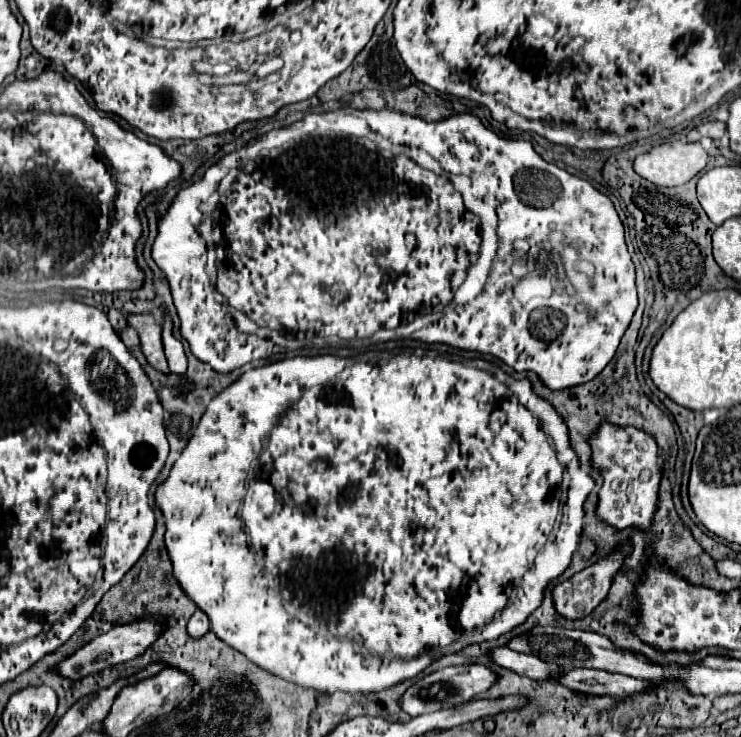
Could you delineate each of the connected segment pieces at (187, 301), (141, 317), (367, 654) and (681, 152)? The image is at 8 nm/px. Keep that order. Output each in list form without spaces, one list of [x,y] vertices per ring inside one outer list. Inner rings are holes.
[[[241,152],[233,156],[231,162],[227,162],[233,154],[227,154],[225,160],[221,160],[217,166],[221,166],[221,174],[217,174],[211,166],[203,180],[183,188],[173,204],[169,206],[169,212],[161,216],[159,220],[159,234],[153,242],[153,260],[157,266],[165,272],[167,280],[171,280],[171,294],[173,294],[173,304],[177,308],[179,320],[181,320],[181,334],[189,342],[191,352],[205,364],[211,364],[213,370],[217,372],[231,372],[235,368],[241,368],[243,364],[255,362],[269,358],[277,352],[285,352],[281,342],[273,342],[271,338],[259,338],[253,334],[245,334],[237,328],[235,318],[229,314],[227,304],[221,304],[215,300],[213,284],[209,282],[209,276],[205,272],[207,264],[207,246],[203,244],[203,238],[199,234],[199,224],[205,218],[205,212],[199,210],[201,204],[205,204],[213,192],[217,192],[221,178],[229,174],[229,170],[237,168],[241,164]],[[213,170],[213,172],[211,172]]]
[[[127,314],[125,320],[133,330],[137,330],[139,340],[141,340],[141,350],[147,362],[161,372],[169,372],[167,360],[163,356],[161,324],[155,320],[155,316],[153,314]]]
[[[327,354],[283,358],[243,372],[233,384],[223,388],[223,392],[219,392],[211,400],[193,436],[189,438],[177,462],[173,464],[167,480],[157,486],[155,504],[159,506],[165,518],[167,528],[165,546],[169,560],[173,564],[173,576],[177,578],[183,592],[197,604],[197,608],[209,616],[211,630],[219,640],[241,652],[247,660],[251,660],[265,672],[275,674],[297,686],[313,688],[317,692],[327,694],[333,692],[377,694],[397,686],[403,680],[417,676],[445,654],[461,652],[469,644],[483,644],[487,640],[495,640],[511,632],[515,626],[523,624],[529,618],[529,614],[533,614],[541,606],[549,582],[557,580],[569,568],[583,534],[583,516],[585,516],[583,502],[593,490],[595,480],[588,474],[580,473],[578,457],[572,447],[569,448],[571,440],[563,416],[555,412],[555,408],[549,402],[535,396],[535,392],[531,390],[531,382],[527,378],[514,379],[500,369],[493,368],[484,359],[482,365],[474,365],[477,368],[473,368],[439,356],[419,358],[415,354],[393,354],[393,358],[383,358],[377,364],[355,362],[347,368],[345,366],[346,359]],[[271,424],[277,426],[273,428],[273,456],[269,456],[269,468],[263,468],[263,478],[249,478],[249,484],[245,486],[251,460],[259,456],[259,448],[263,448],[263,440],[267,440]],[[547,436],[552,439],[554,450],[547,442]],[[241,504],[243,504],[245,530],[249,528],[251,536],[251,546],[247,544],[247,536],[243,532]],[[561,506],[563,506],[561,526],[559,530],[553,530]],[[319,624],[329,624],[331,628],[335,628],[335,632],[355,630],[355,634],[351,638],[339,638],[327,626],[319,628]]]
[[[667,142],[637,156],[635,172],[657,186],[679,186],[699,174],[707,158],[699,142]]]

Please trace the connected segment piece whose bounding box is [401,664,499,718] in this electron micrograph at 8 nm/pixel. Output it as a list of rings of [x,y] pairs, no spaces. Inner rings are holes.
[[[461,664],[461,666],[451,666],[451,668],[443,668],[437,670],[425,678],[421,678],[419,682],[415,682],[403,696],[401,700],[401,708],[411,716],[419,716],[419,714],[429,714],[429,712],[437,712],[443,708],[455,708],[461,706],[465,702],[469,702],[473,696],[489,690],[495,682],[497,682],[497,674],[483,666],[483,664]]]

